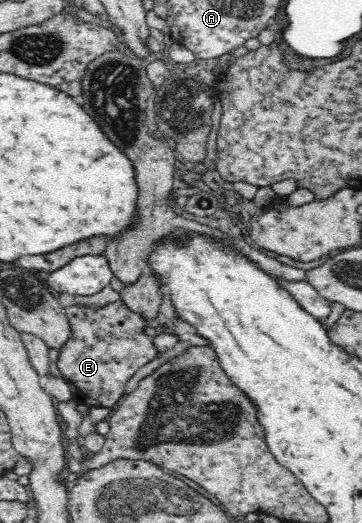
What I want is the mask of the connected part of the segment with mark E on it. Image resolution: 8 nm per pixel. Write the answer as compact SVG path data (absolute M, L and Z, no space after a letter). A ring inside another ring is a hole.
M123 298L114 300L113 303L96 305L93 303L76 303L64 308L66 316L72 324L73 339L63 351L60 351L58 368L63 374L69 388L73 391L74 400L88 407L96 406L113 409L123 397L123 390L128 381L141 367L156 359L159 352L154 347L154 338L145 333L147 316L140 311L133 311Z

